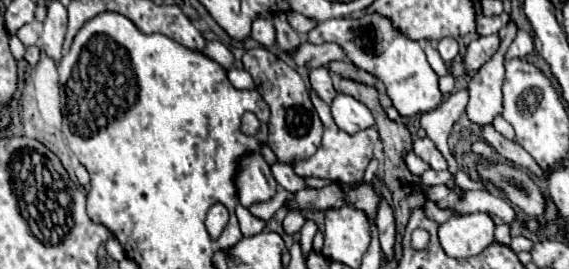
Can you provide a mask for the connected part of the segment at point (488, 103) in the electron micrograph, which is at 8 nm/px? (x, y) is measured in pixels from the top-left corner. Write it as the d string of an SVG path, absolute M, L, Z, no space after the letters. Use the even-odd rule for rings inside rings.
M509 21L505 27L499 29L501 47L491 57L489 63L485 63L475 77L469 83L469 103L466 113L471 113L471 121L479 127L491 125L497 115L503 111L503 95L501 95L501 83L503 83L503 55L511 41L517 35L515 21Z

